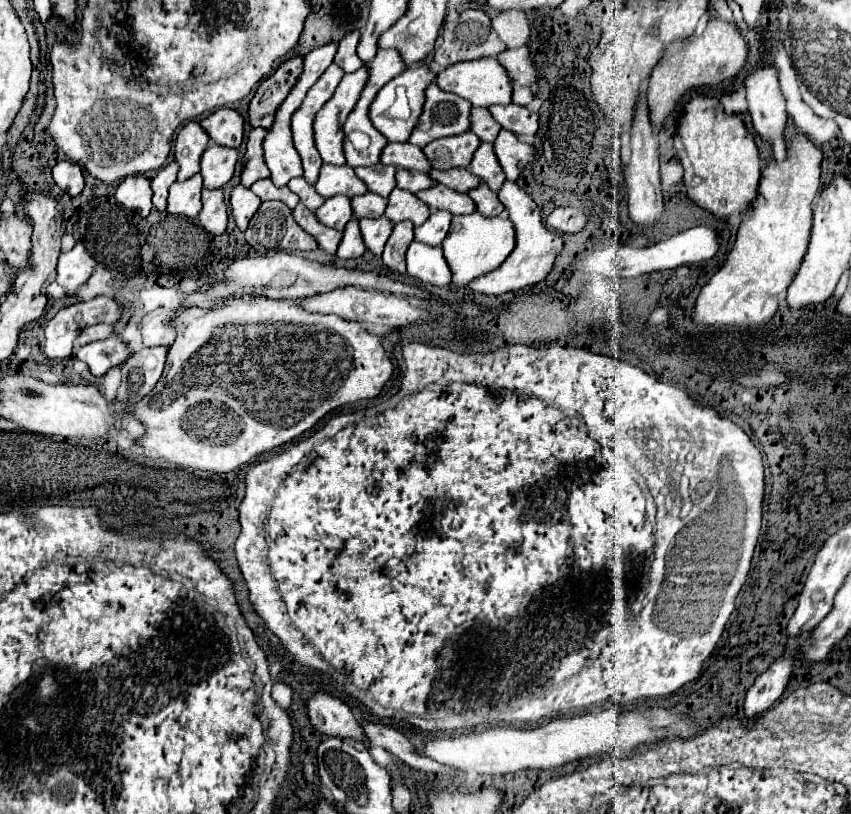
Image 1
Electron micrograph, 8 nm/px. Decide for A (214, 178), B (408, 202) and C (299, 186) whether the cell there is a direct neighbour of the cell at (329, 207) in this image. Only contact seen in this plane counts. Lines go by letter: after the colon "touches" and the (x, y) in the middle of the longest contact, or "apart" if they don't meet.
A: apart
B: apart
C: touches (320, 205)

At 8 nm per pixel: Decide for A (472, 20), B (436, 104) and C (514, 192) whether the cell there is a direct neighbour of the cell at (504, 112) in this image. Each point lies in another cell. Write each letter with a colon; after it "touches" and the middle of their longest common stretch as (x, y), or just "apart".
A: apart
B: apart
C: apart

